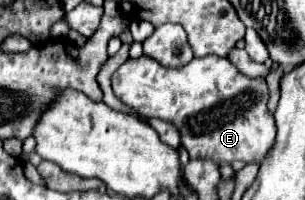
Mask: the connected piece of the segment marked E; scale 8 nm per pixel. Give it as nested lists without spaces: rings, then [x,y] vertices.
[[[146,56],[138,60],[128,58],[114,72],[112,88],[116,98],[138,114],[174,122],[190,158],[210,158],[216,164],[232,164],[234,160],[262,164],[262,158],[266,158],[266,152],[274,144],[276,124],[266,110],[266,82],[242,76],[228,58],[194,58],[190,64],[182,66],[182,70],[162,68],[156,60]]]

